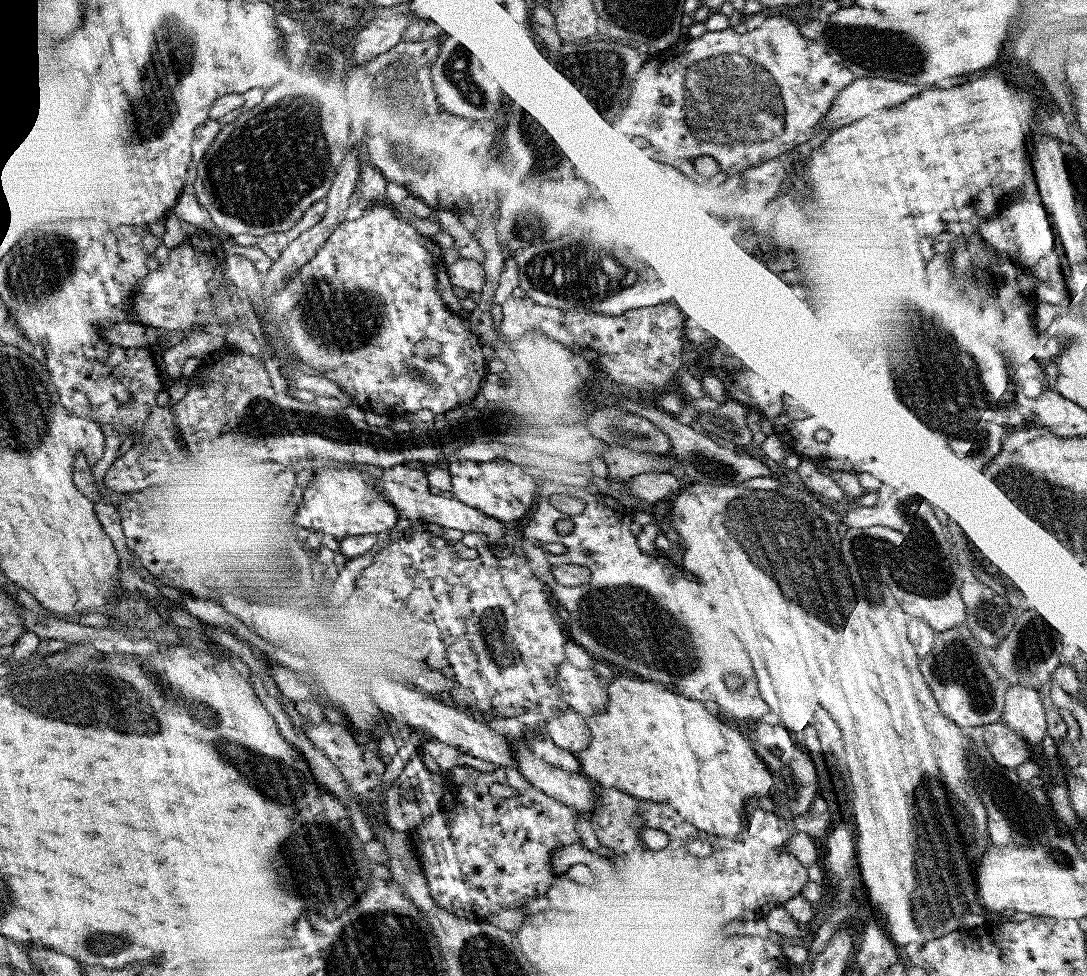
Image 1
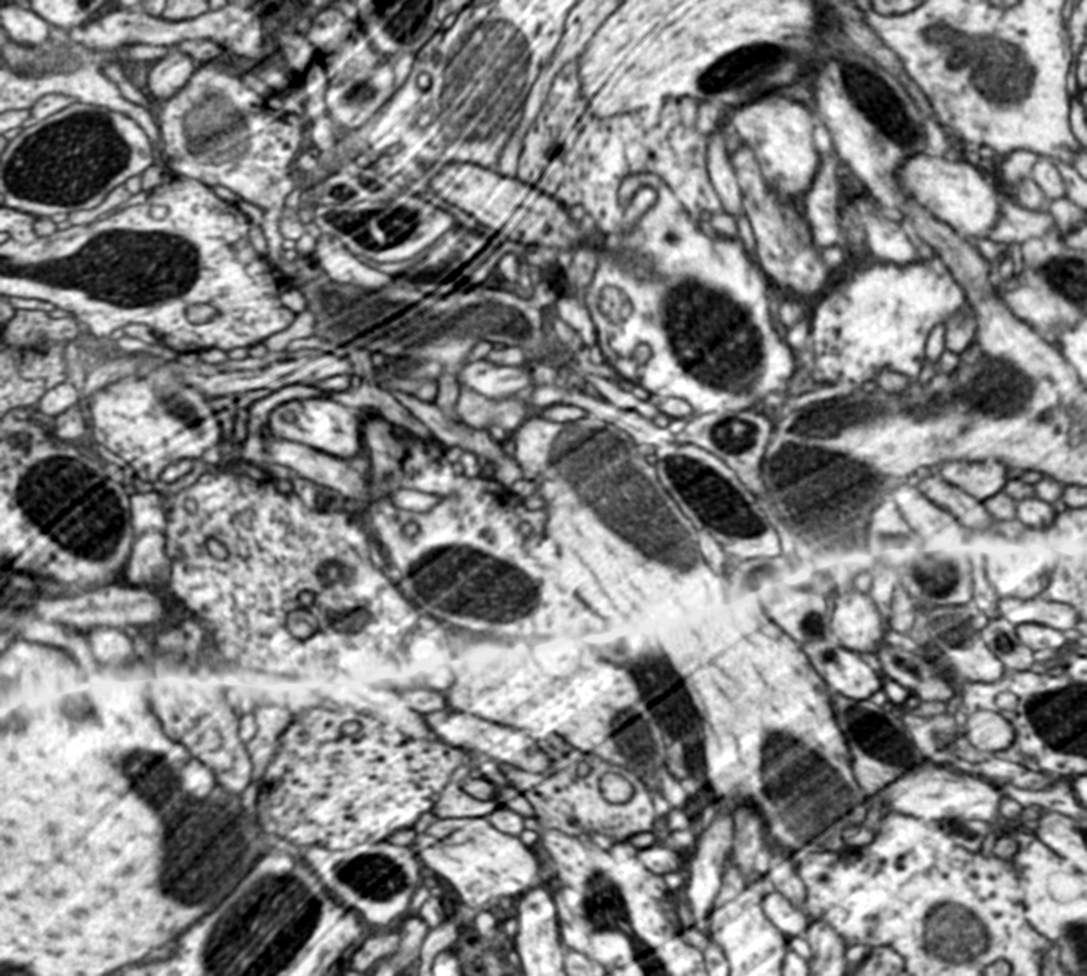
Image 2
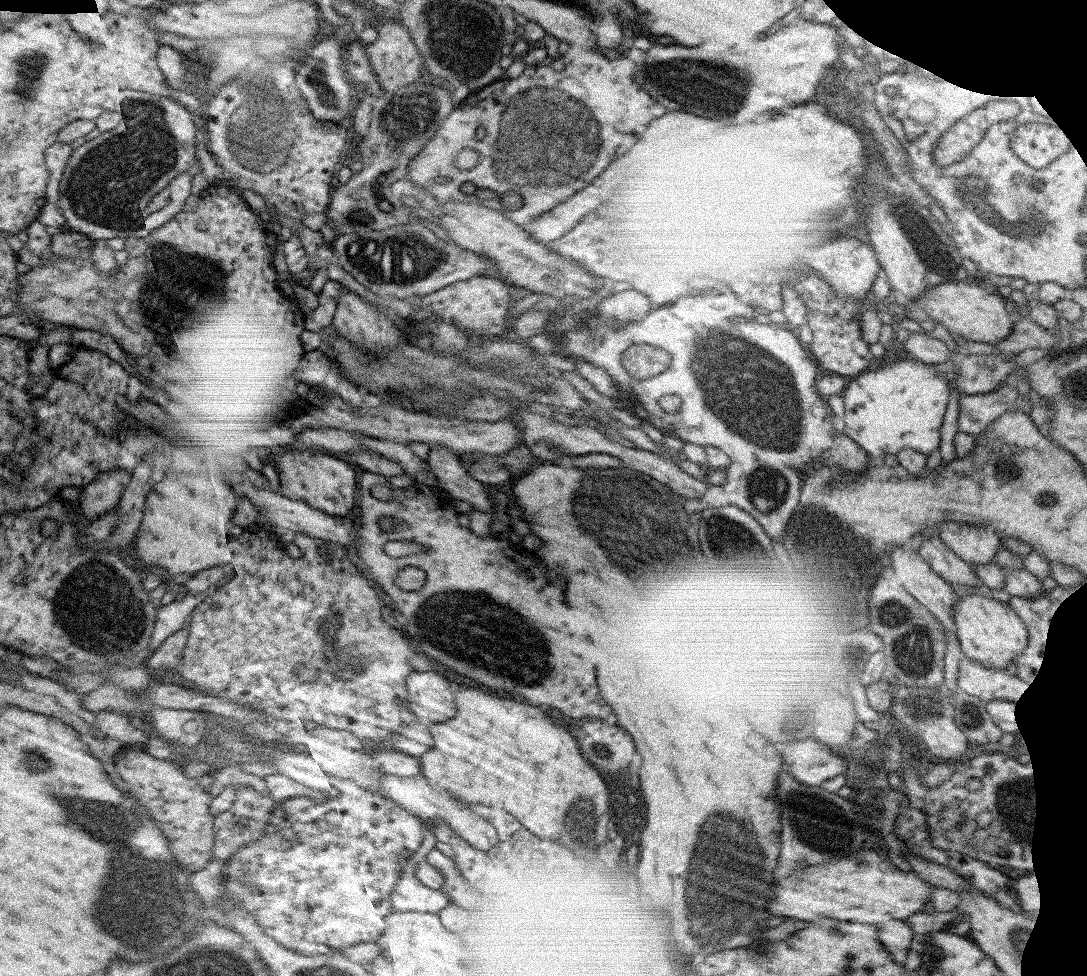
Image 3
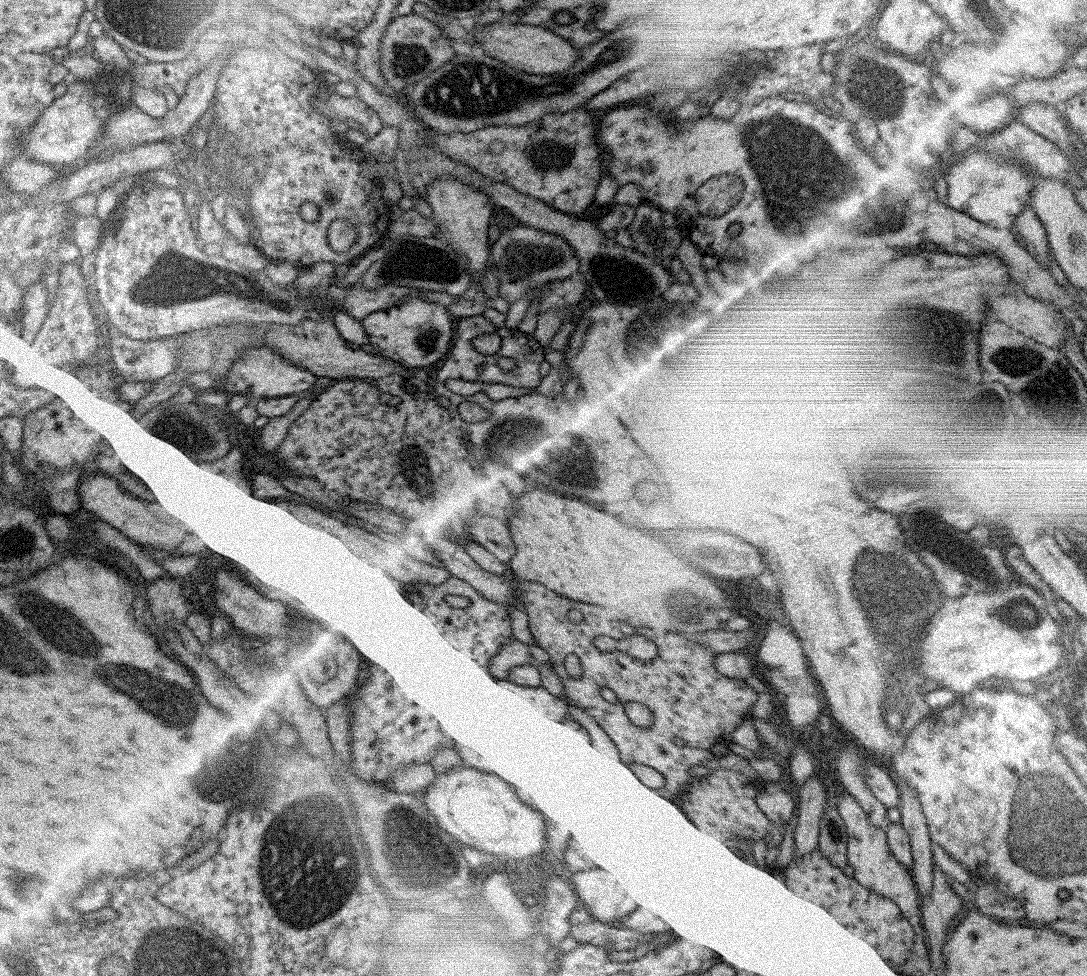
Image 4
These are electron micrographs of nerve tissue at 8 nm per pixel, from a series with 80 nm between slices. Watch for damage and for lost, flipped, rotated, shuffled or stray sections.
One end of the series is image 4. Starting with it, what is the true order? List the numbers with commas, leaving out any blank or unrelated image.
4, 1, 3, 2

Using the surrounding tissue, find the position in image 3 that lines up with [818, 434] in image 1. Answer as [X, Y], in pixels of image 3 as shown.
[661, 398]

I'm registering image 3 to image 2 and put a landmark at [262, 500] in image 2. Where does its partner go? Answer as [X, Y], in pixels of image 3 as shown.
[274, 565]

